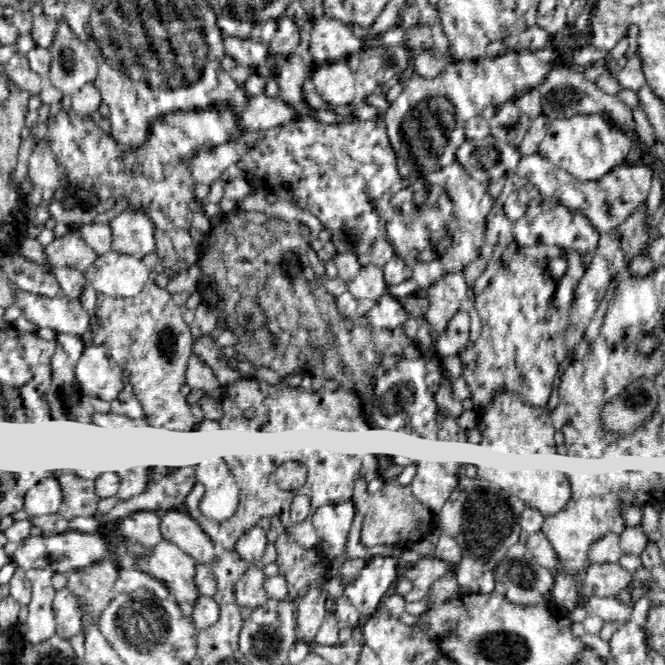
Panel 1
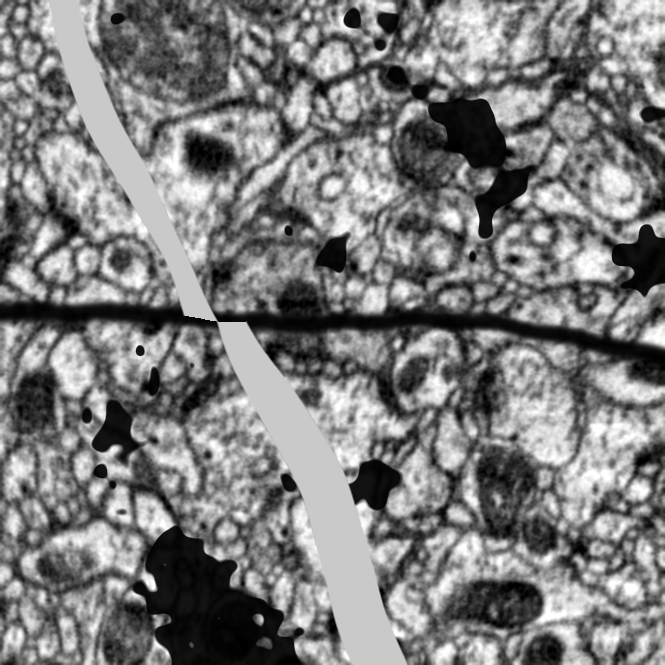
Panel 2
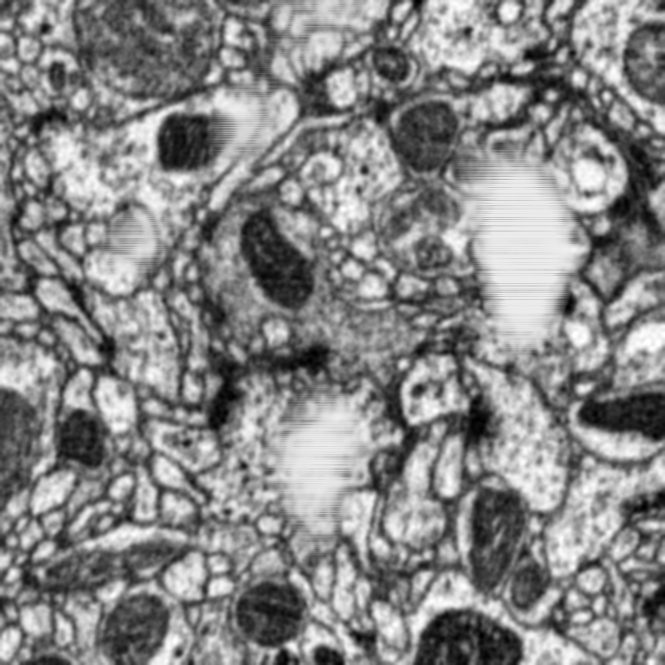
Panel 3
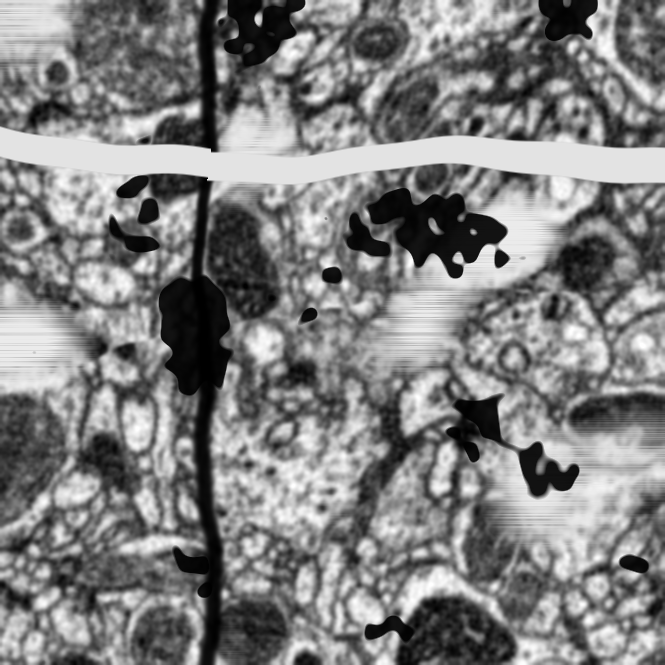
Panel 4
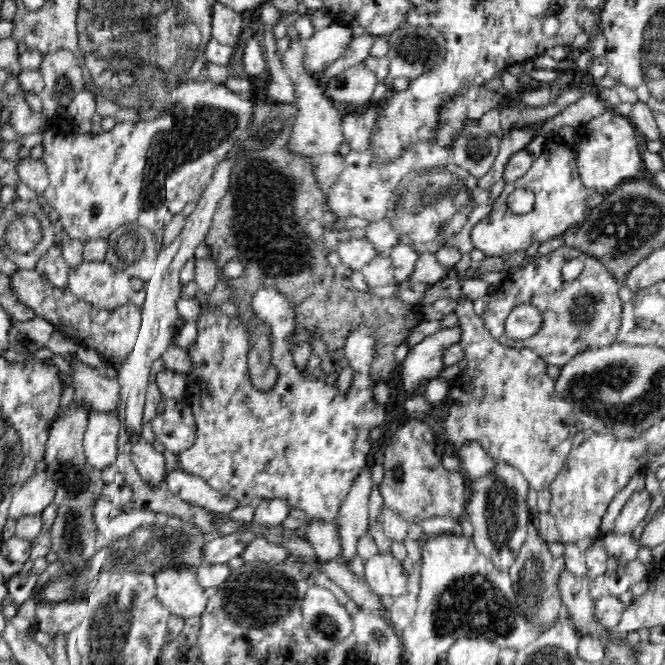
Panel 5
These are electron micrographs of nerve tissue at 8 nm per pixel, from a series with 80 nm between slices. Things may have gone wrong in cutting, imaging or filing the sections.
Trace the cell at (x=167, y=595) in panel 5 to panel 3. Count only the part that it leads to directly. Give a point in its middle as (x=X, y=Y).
(x=185, y=576)

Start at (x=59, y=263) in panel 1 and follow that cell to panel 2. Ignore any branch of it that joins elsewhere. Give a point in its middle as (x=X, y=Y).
(x=55, y=266)

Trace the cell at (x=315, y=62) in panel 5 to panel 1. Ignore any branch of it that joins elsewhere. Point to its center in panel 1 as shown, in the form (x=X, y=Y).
(x=331, y=40)

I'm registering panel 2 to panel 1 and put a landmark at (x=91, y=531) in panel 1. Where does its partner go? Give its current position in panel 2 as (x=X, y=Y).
(x=79, y=526)

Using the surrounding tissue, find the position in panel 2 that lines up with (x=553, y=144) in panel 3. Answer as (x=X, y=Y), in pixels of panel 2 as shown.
(x=575, y=151)

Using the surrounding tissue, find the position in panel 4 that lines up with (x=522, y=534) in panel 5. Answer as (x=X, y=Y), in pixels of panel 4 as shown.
(x=512, y=565)

